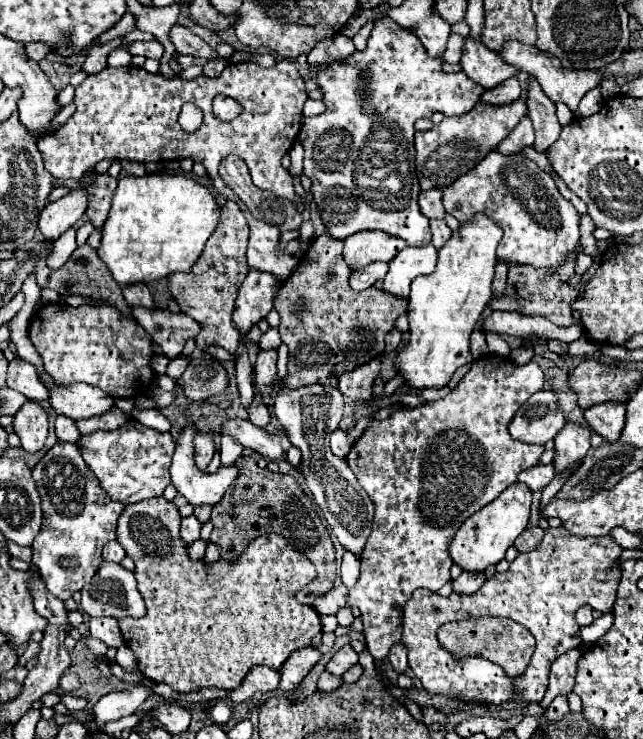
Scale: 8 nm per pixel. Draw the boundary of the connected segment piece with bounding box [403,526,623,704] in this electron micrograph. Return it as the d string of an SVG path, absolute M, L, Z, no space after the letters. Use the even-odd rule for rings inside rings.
M563 526L549 528L533 552L519 554L507 572L495 574L473 596L459 596L453 592L449 598L441 598L425 588L415 590L411 600L405 604L403 616L403 644L409 648L409 666L413 674L431 694L465 696L479 702L487 700L489 704L501 704L505 700L541 702L547 690L551 664L567 650L581 646L575 612L581 606L591 606L603 614L611 612L621 574L621 552L623 548L611 536L583 538L567 532ZM479 616L511 618L535 636L535 654L521 678L507 678L499 666L483 658L471 656L455 660L439 646L435 634L441 624Z

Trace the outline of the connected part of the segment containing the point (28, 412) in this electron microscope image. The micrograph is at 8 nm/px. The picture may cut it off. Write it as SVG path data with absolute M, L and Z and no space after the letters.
M27 400L13 420L13 430L21 440L21 448L27 452L37 452L43 448L47 438L49 420L45 410L37 404Z

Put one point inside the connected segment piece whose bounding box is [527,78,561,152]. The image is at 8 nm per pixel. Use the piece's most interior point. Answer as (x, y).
(541, 110)

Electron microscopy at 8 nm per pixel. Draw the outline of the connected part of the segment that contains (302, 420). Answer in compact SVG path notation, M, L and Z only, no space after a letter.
M321 384L303 386L297 390L281 388L273 404L273 414L285 426L291 444L299 446L299 450L303 452L301 470L305 482L313 492L315 502L323 510L329 526L333 528L337 540L345 546L345 550L351 550L353 554L361 554L371 532L375 506L369 500L367 492L359 486L347 460L333 456L329 448L329 434L339 426L343 418L343 394L337 388L329 388Z

